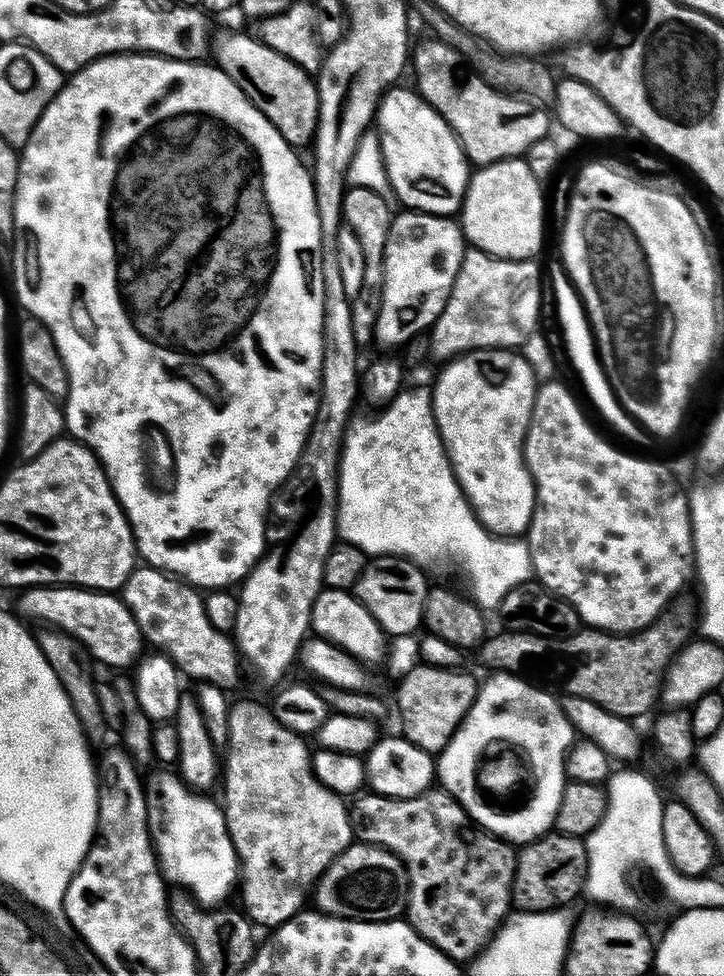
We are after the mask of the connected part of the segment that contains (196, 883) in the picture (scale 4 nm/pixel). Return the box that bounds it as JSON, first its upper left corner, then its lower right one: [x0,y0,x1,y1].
[146,770,240,906]

